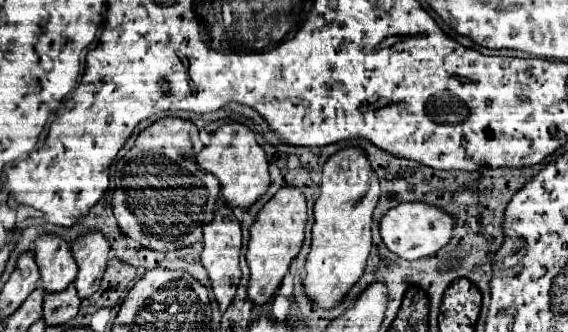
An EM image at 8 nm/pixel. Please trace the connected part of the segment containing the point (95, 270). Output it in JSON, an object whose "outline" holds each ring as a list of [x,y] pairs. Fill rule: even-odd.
{"outline":[[[91,231],[87,235],[81,235],[75,241],[71,241],[69,247],[73,249],[79,267],[75,287],[79,291],[79,297],[85,299],[99,289],[111,247],[101,231]]]}

